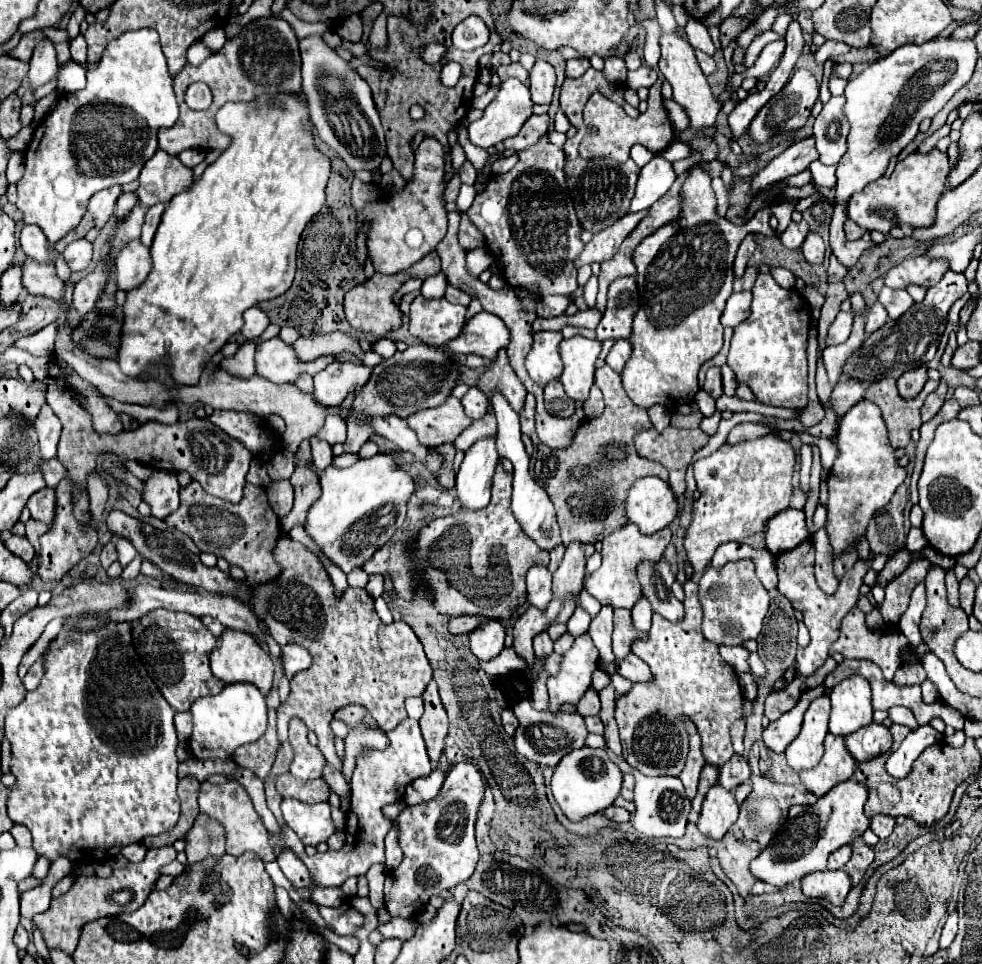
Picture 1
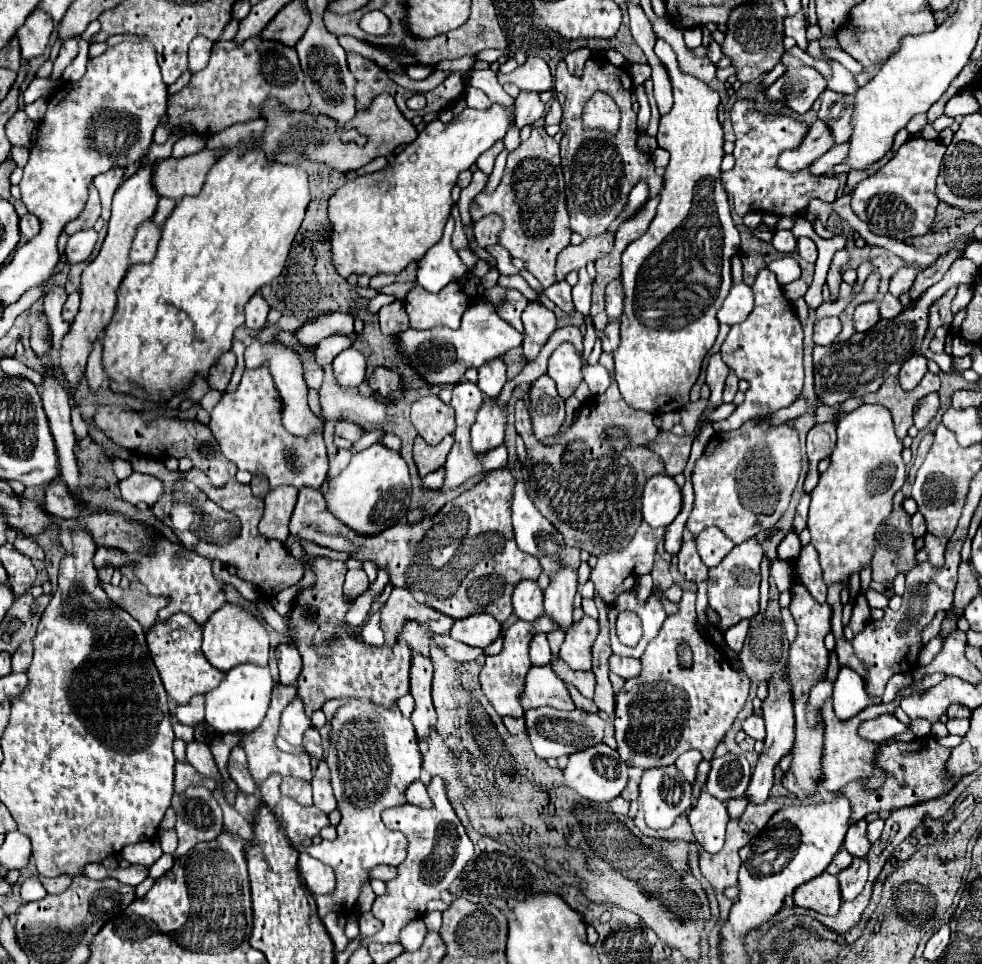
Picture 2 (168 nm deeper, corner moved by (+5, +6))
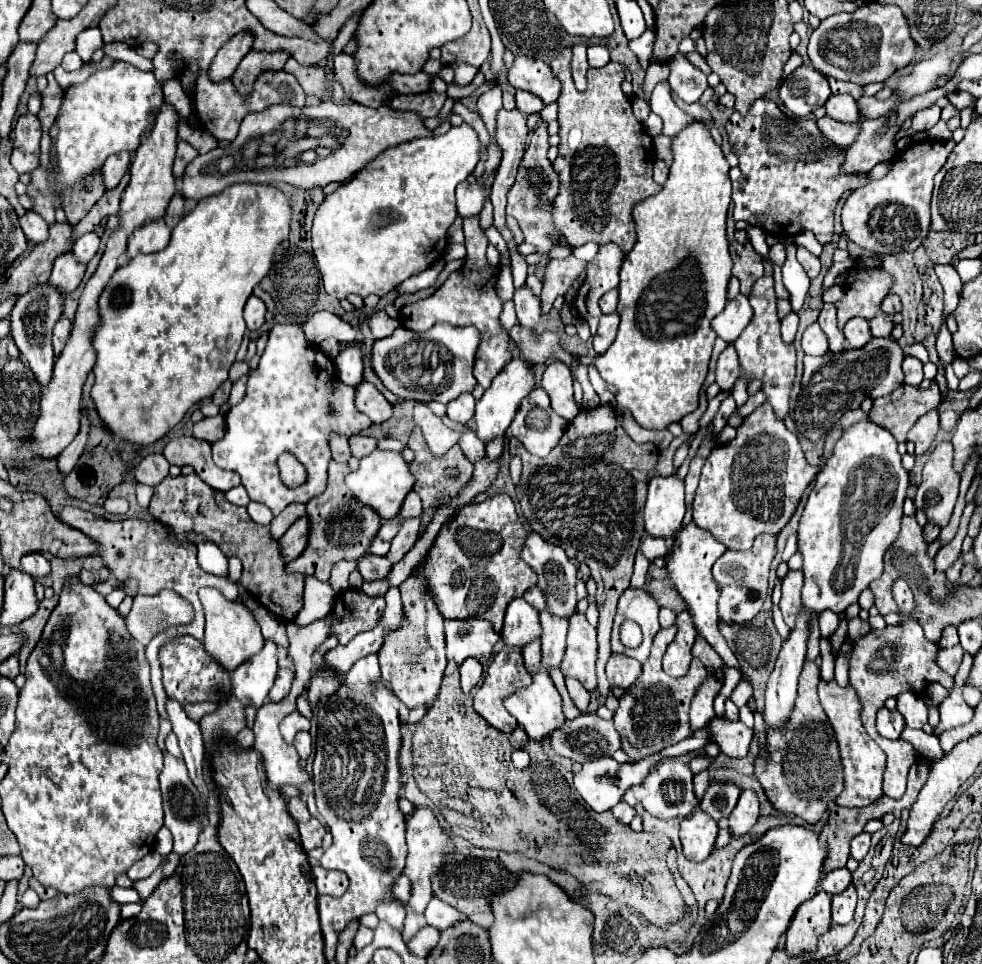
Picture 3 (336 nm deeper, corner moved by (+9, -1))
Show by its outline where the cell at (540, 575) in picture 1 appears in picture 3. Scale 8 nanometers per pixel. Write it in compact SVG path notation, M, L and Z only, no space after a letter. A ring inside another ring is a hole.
M513 599L505 613L505 623L501 629L501 637L505 645L525 647L531 641L541 637L539 611L533 609L525 599Z

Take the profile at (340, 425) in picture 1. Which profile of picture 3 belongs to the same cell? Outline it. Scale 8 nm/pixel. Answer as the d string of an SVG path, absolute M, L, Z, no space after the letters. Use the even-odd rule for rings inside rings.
M355 435L355 437L349 439L349 445L351 445L351 453L353 453L353 457L363 459L365 455L369 455L371 451L377 449L377 439L367 437L367 435Z

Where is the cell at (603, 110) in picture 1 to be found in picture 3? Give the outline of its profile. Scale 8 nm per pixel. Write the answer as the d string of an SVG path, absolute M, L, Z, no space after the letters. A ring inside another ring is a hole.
M651 63L649 66L644 79L644 91L647 98L650 98L655 85L658 82L667 80L670 73L667 64Z

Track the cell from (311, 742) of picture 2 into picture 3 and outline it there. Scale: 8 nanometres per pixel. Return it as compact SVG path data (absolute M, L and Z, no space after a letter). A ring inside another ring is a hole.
M299 733L295 737L295 741L293 741L293 747L297 749L301 759L307 759L309 753L311 753L311 737L309 737L309 733Z

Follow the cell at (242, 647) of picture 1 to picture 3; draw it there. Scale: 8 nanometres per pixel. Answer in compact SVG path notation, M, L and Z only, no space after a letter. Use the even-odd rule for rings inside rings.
M203 587L199 589L199 599L205 611L205 649L227 669L233 671L237 669L243 661L247 661L249 657L253 657L255 653L259 653L263 649L263 635L261 635L261 627L255 621L251 609L243 603L243 601L229 601L223 597L223 593L215 587Z

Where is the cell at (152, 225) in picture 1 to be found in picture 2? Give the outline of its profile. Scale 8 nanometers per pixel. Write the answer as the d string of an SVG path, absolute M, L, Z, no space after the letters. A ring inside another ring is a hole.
M161 198L159 204L157 204L157 210L155 210L155 214L153 214L151 220L157 222L157 226L161 226L161 224L165 222L165 218L171 214L173 206L175 206L175 200L171 200L171 198Z

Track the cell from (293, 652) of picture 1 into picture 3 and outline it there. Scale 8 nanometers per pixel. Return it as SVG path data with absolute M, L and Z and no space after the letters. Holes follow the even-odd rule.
M279 669L277 679L275 679L275 685L269 691L269 701L275 701L277 703L277 701L285 699L289 695L291 683L293 683L293 673L289 669Z

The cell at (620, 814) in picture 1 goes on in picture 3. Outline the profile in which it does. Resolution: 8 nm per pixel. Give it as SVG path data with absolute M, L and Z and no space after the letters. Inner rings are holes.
M619 801L611 811L613 811L613 815L615 815L621 823L625 823L625 825L629 825L629 823L633 821L633 817L635 817L635 809L633 809L631 805L627 805L625 801Z

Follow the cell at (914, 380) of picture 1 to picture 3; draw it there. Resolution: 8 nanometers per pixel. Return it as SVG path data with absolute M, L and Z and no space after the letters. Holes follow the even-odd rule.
M905 357L903 373L905 373L905 383L907 385L919 387L919 383L923 381L923 363L915 357Z

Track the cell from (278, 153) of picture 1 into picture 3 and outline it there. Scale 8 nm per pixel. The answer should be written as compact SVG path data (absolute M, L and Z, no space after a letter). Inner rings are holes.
M241 183L241 185L231 185L223 193L205 197L197 203L193 211L189 211L171 231L171 241L169 245L159 251L159 253L149 253L149 255L139 255L131 259L125 267L119 267L107 287L103 289L99 297L99 315L101 321L93 331L93 349L97 353L97 363L93 367L95 373L95 385L91 389L91 397L95 401L95 409L103 421L103 425L115 433L121 441L135 443L135 445L151 445L159 441L163 435L167 435L185 415L187 411L197 405L199 401L211 397L215 389L227 379L227 373L235 361L235 355L241 347L243 335L245 335L245 321L243 321L243 305L251 297L253 287L267 275L271 269L271 259L275 253L275 247L287 239L289 235L289 223L291 223L291 207L287 197L277 191L275 187L269 185L251 185L251 183Z

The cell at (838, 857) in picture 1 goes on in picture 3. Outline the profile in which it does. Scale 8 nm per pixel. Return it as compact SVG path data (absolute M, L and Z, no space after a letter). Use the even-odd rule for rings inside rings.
M847 867L835 869L835 871L831 871L823 877L823 889L825 889L827 895L843 893L849 885L851 885L851 873L849 873Z

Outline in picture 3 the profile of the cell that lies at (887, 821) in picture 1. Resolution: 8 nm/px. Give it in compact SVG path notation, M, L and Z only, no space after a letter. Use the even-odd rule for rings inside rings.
M861 833L861 835L853 837L851 839L851 857L861 861L867 855L867 851L869 851L869 839L871 839L869 833Z

